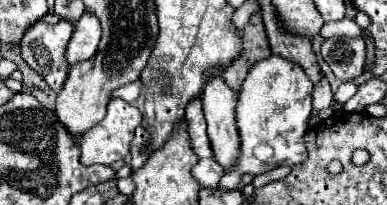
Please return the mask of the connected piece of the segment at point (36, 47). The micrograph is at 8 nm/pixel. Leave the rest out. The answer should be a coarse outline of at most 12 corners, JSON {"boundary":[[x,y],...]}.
{"boundary":[[34,22],[20,42],[24,62],[54,92],[68,76],[74,24]]}

